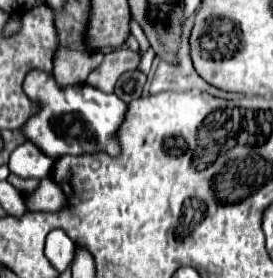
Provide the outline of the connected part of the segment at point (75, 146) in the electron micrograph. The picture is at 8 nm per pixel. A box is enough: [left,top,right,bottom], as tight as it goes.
[23,71,129,159]

